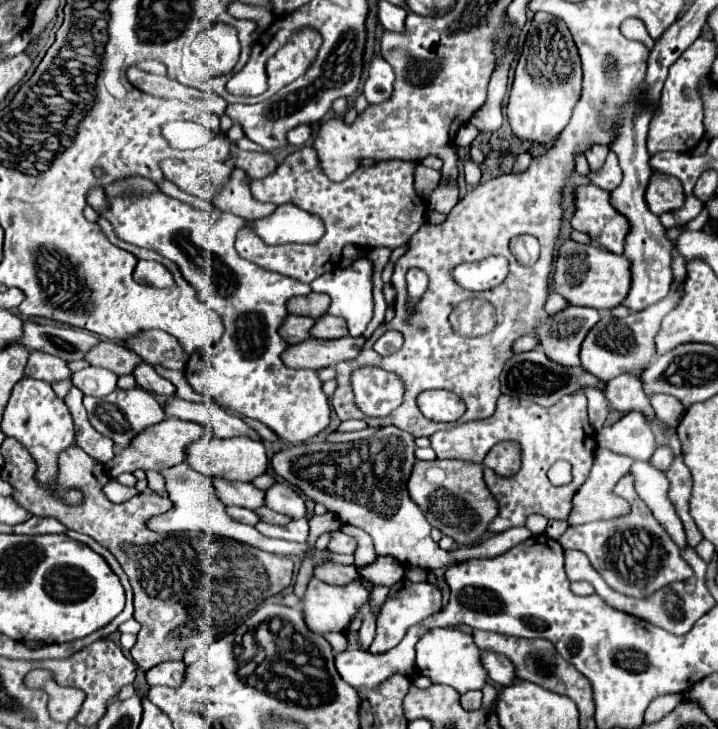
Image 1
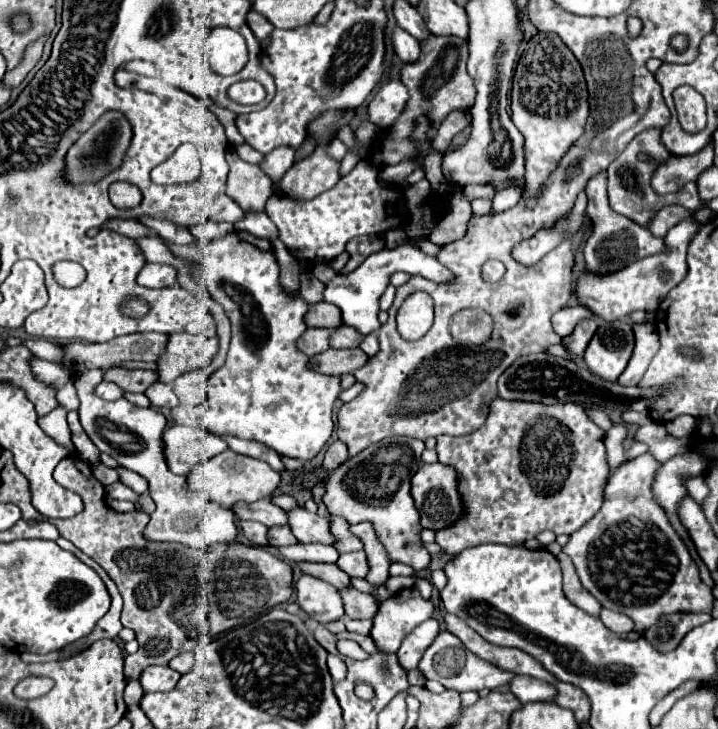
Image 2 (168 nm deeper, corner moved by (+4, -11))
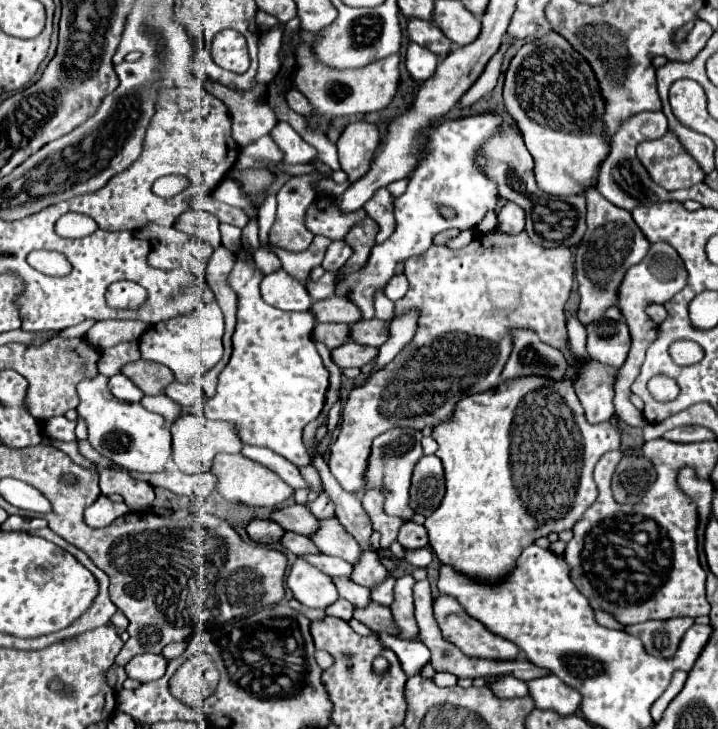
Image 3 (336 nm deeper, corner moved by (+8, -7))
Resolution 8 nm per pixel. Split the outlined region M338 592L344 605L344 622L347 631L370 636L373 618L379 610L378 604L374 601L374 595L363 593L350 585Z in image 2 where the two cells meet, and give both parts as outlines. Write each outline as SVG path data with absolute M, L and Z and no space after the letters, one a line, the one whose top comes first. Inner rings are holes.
M350 585L338 592L344 605L346 618L373 619L379 610L373 594L363 593Z
M345 617L344 622L347 631L370 636L370 631L373 627L373 619L351 619Z

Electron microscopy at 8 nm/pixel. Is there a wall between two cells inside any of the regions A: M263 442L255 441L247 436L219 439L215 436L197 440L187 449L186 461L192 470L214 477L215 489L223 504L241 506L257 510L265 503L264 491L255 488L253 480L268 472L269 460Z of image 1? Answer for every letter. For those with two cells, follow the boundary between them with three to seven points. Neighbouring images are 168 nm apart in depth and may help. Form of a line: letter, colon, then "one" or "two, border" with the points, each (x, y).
A: two, border (214, 477), (249, 481), (251, 483)

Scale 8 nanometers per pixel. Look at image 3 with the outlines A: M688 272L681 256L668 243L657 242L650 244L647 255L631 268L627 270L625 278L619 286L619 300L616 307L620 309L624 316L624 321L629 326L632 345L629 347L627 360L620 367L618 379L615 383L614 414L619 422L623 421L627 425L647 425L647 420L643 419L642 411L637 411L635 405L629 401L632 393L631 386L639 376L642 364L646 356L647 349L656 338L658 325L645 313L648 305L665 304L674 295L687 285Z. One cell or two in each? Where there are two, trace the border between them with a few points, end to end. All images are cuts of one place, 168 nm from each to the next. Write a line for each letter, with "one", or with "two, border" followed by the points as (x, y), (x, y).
A: one

